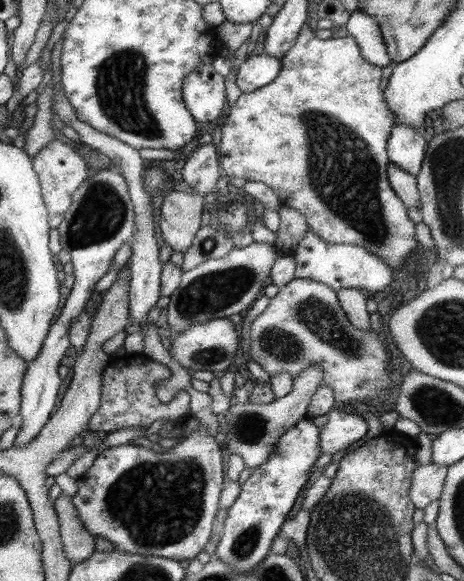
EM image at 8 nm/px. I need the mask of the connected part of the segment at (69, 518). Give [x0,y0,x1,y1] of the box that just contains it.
[53,494,96,565]

